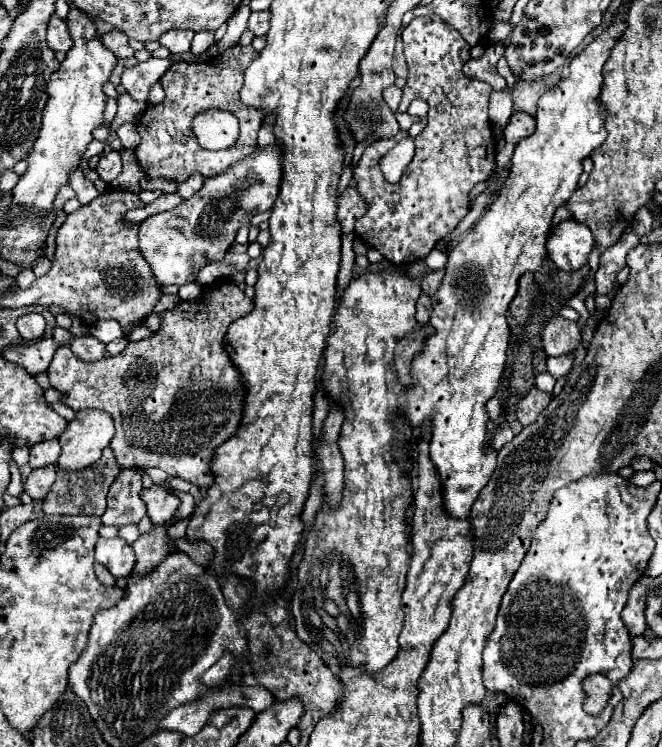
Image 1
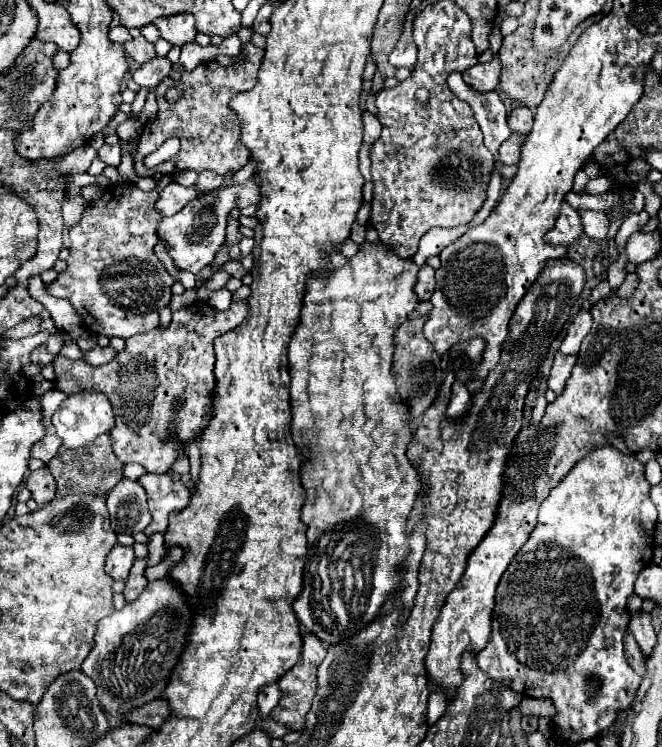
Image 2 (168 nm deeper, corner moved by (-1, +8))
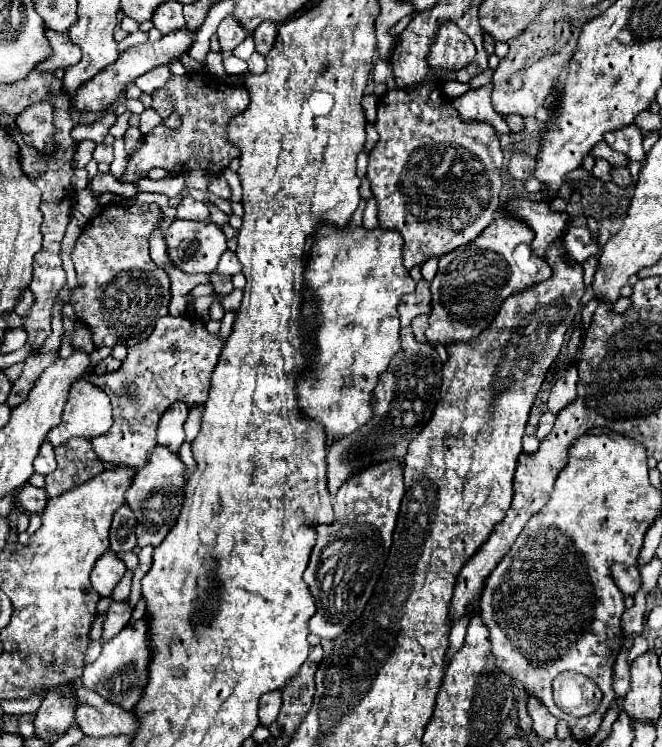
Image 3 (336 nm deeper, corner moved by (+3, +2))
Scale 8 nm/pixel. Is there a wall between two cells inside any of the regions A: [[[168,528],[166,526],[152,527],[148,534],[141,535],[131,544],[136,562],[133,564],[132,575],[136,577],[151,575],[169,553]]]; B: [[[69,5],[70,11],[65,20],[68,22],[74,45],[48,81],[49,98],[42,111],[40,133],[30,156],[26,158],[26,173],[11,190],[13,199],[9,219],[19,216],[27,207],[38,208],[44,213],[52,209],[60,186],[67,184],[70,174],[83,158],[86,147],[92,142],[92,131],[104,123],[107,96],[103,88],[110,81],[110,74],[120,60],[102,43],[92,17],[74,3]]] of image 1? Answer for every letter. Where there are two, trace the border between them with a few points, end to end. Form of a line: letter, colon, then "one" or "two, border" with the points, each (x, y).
A: one
B: one

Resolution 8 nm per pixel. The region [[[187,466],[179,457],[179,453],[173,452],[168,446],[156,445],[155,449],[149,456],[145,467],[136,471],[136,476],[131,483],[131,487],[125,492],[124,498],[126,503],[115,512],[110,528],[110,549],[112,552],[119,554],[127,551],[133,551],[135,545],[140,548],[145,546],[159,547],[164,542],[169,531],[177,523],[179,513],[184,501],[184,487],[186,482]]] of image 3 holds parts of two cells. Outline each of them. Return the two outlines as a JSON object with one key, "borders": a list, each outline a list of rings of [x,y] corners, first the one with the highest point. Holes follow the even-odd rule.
{"borders":[[[[156,445],[149,456],[145,467],[136,471],[131,487],[125,492],[124,498],[129,509],[136,514],[137,526],[135,535],[137,545],[159,547],[164,542],[169,531],[177,523],[184,501],[184,487],[186,482],[187,466],[168,446]]],[[[129,505],[123,506],[115,512],[110,528],[110,549],[119,554],[133,551],[137,545],[135,529],[137,526],[136,514],[129,509]]]]}

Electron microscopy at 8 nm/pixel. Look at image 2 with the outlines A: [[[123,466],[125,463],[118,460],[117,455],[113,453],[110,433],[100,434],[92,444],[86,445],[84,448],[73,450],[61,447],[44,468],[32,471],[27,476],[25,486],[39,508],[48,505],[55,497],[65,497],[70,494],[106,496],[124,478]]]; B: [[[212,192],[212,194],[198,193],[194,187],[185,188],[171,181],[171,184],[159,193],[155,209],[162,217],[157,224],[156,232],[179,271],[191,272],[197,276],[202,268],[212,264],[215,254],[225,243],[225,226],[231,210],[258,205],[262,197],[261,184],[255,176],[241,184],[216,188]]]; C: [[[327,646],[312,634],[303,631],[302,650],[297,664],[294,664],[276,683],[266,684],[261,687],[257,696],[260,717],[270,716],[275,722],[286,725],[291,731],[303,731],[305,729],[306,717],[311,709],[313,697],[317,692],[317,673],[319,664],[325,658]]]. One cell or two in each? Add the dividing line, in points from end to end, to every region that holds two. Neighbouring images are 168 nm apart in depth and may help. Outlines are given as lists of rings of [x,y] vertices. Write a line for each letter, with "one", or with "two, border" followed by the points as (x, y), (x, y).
A: two, border (46, 465), (55, 482), (56, 496)
B: two, border (200, 193), (196, 198), (192, 198), (171, 215), (162, 216)
C: two, border (276, 682), (280, 697), (276, 706), (269, 713), (270, 715)

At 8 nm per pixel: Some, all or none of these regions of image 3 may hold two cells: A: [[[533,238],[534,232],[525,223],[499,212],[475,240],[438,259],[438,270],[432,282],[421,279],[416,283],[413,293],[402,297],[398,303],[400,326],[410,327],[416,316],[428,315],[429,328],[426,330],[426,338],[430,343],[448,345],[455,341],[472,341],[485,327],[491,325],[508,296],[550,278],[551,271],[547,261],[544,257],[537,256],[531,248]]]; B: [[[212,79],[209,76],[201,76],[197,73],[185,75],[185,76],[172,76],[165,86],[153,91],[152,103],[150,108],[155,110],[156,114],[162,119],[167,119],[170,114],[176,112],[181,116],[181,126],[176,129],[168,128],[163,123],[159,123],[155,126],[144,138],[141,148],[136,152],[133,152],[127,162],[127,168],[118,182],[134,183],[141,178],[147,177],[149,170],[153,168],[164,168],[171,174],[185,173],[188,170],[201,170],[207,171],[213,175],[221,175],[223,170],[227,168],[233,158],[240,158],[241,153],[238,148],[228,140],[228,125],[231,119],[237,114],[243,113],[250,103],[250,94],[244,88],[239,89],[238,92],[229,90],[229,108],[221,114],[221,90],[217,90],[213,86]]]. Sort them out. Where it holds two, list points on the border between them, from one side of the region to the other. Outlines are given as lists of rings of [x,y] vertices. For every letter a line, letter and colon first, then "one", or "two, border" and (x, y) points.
A: two, border (430, 282), (431, 308), (428, 315)
B: one

